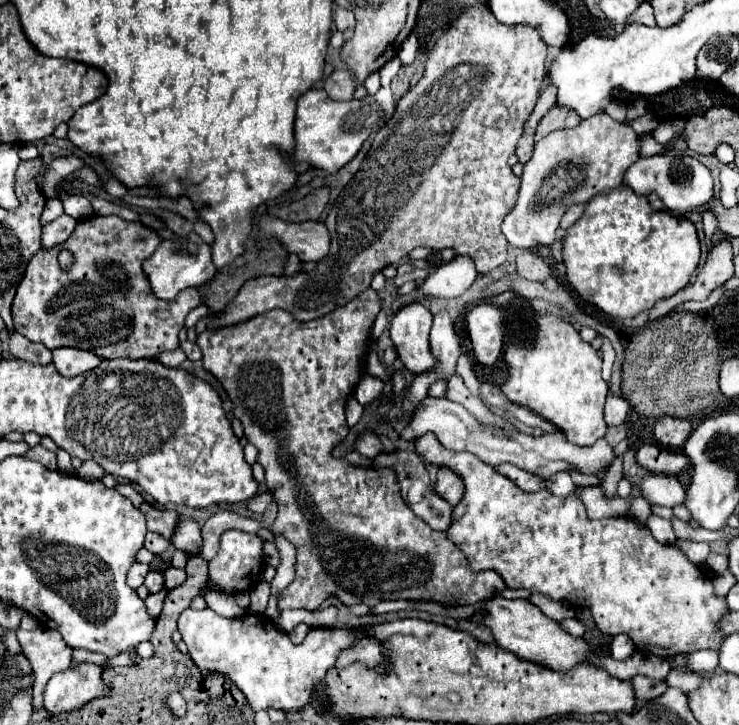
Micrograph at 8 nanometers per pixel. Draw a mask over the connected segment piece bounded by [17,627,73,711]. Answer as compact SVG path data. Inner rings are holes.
M37 627L33 631L17 629L17 639L23 645L23 653L31 661L35 671L33 685L33 707L43 709L43 689L53 673L71 667L73 649L63 641L61 633L47 627Z

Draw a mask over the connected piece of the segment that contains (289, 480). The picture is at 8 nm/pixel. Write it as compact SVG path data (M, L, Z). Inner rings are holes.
M367 289L363 291L359 297L355 297L353 301L349 301L347 305L335 309L333 313L327 313L325 317L313 319L309 323L299 323L291 317L291 313L283 311L283 309L271 309L267 313L261 313L259 317L251 317L243 323L231 325L231 327L223 327L223 329L205 329L199 337L197 337L197 345L203 351L203 367L217 377L217 381L223 385L223 389L227 391L229 401L233 403L233 413L235 417L243 423L245 429L245 437L249 439L249 443L253 443L259 449L257 461L263 465L265 469L265 485L267 491L271 491L273 501L279 505L279 515L273 523L273 533L281 533L283 537L287 537L295 547L297 547L297 571L295 571L295 581L281 591L277 607L283 609L317 609L327 597L335 595L343 605L355 605L355 603L365 603L365 605L377 605L385 599L419 599L419 601L437 601L443 605L473 605L477 601L483 599L491 599L495 595L499 595L505 589L505 581L499 573L495 571L483 571L483 573L473 573L467 557L463 555L463 551L447 537L447 533L443 531L433 531L421 517L417 517L409 505L403 501L401 493L399 493L399 481L395 481L395 473L391 473L389 469L375 469L373 467L365 468L342 459L332 456L332 450L341 441L347 433L347 421L345 421L345 401L347 397L355 391L361 375L363 375L363 367L365 367L365 355L367 355L367 347L371 341L371 327L373 321L377 317L377 313L381 311L381 299L377 295L377 291Z

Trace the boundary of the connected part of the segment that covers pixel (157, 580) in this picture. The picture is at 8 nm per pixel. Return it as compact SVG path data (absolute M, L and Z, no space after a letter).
M151 569L145 577L145 587L149 589L149 593L159 593L163 589L163 573Z

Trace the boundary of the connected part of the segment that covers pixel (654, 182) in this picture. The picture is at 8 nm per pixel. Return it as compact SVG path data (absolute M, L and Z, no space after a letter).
M665 153L665 155L653 155L653 157L641 157L627 169L623 183L631 187L639 195L649 195L655 191L667 209L671 211L689 211L689 209L707 209L711 207L715 193L713 193L713 177L711 171L699 163L695 157L689 157L685 153Z

